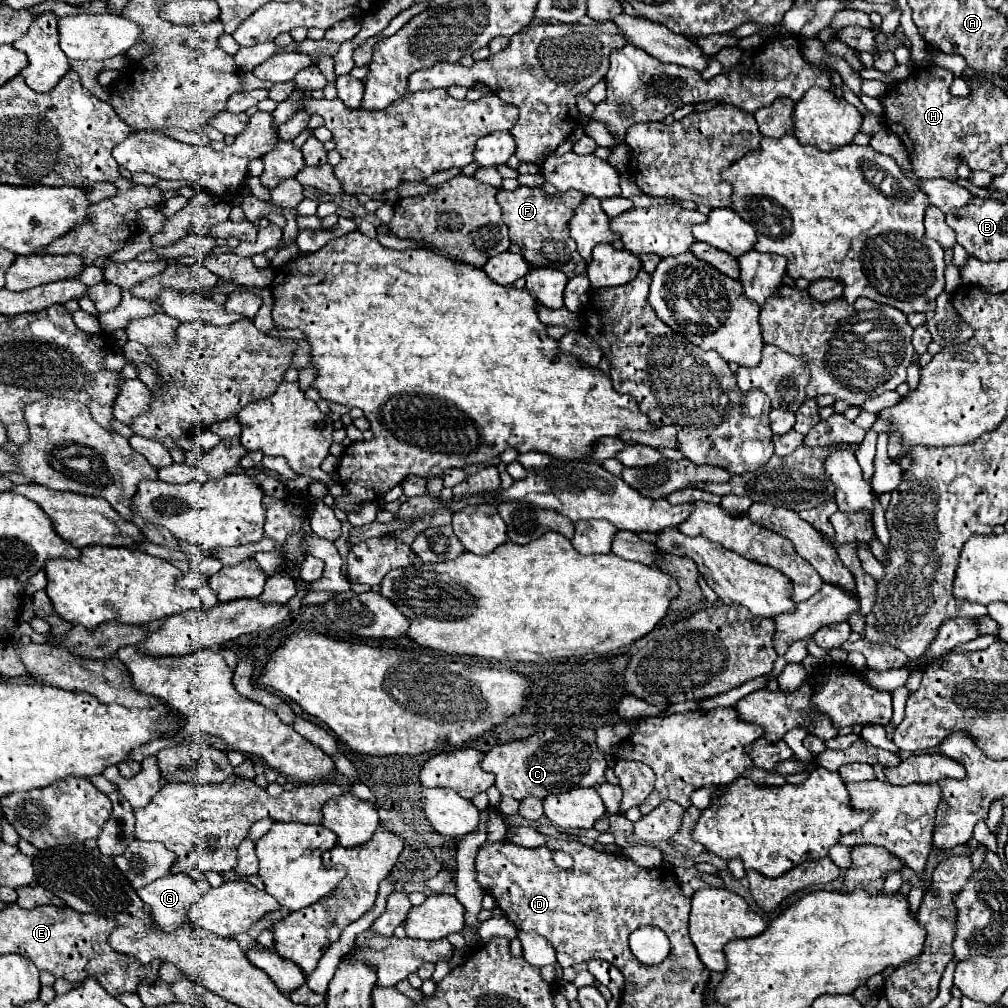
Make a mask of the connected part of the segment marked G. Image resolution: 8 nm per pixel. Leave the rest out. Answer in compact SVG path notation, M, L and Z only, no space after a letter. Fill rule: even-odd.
M170 874L136 890L152 918L164 932L174 932L188 920L188 910L200 900L196 882L188 874Z

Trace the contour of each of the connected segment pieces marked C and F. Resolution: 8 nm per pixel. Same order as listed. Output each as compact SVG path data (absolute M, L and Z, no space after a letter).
M550 728L536 732L522 740L512 740L508 744L494 746L482 760L482 770L496 774L494 786L502 796L514 796L522 800L526 796L536 796L544 800L550 794L570 792L572 788L604 784L606 754L596 746L596 732L590 728Z
M520 186L516 190L498 190L496 200L502 208L502 220L508 226L510 240L520 246L522 256L532 266L556 268L564 272L568 278L586 272L586 260L580 258L576 242L568 232L568 222L572 220L578 204L584 200L584 194L568 190L568 192L558 192L556 196L548 196L540 188Z

